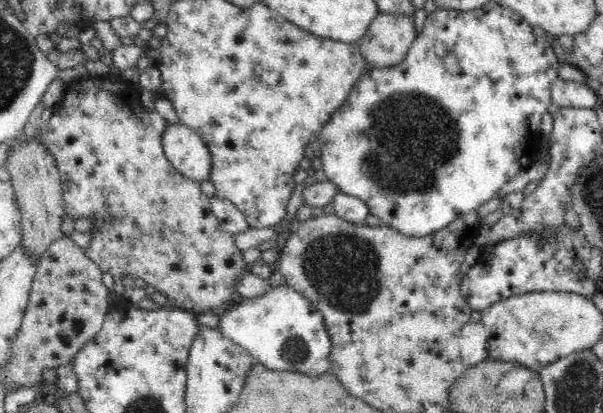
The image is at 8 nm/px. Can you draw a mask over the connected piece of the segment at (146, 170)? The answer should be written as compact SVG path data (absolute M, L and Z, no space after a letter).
M105 82L103 86L79 84L79 86L69 88L64 94L63 102L59 102L53 107L52 114L49 122L44 124L45 128L40 133L40 140L53 155L60 174L64 213L73 220L85 217L92 222L89 230L92 241L84 249L92 264L96 264L103 273L111 273L116 280L119 280L124 274L131 274L133 278L143 278L147 285L154 286L157 291L166 295L168 305L191 311L195 315L209 313L211 309L225 304L226 300L236 297L235 288L241 276L249 271L249 264L243 259L243 252L235 246L233 235L220 227L218 218L211 210L211 199L201 190L201 182L192 181L179 174L165 156L162 138L169 122L160 113L155 109L147 111L143 105L141 106L141 103L139 104L139 96L121 96L119 98L115 94L109 94L109 84Z

